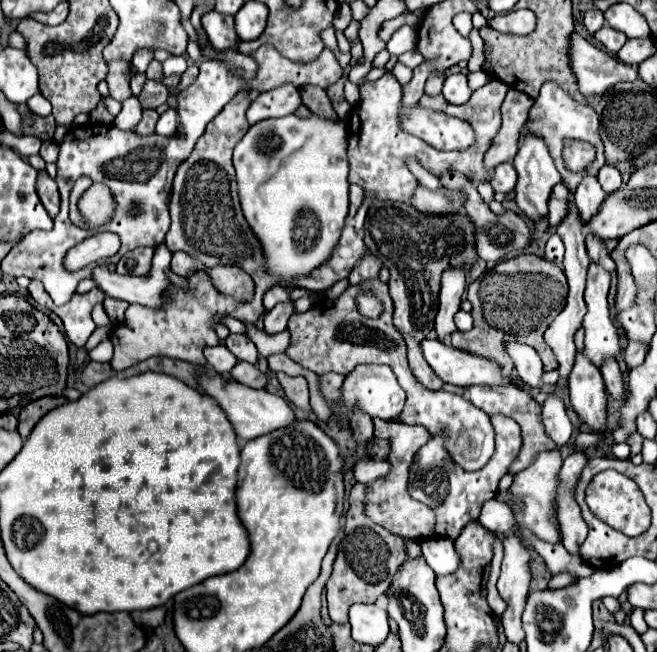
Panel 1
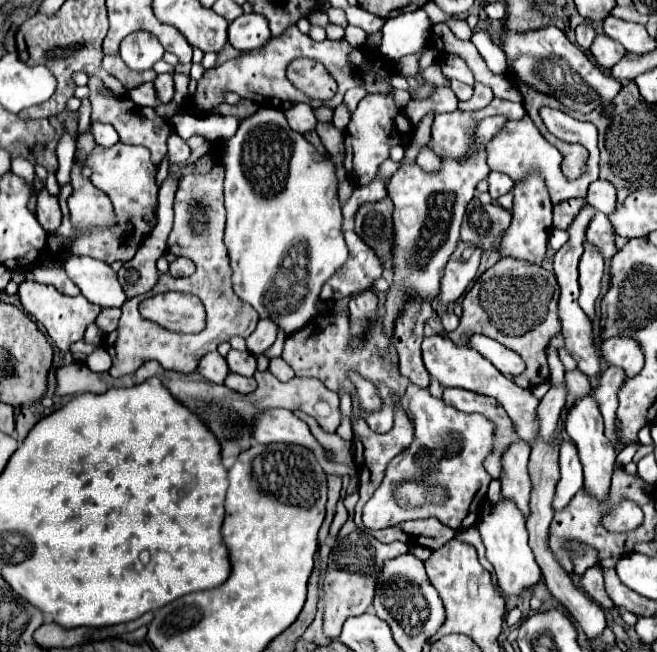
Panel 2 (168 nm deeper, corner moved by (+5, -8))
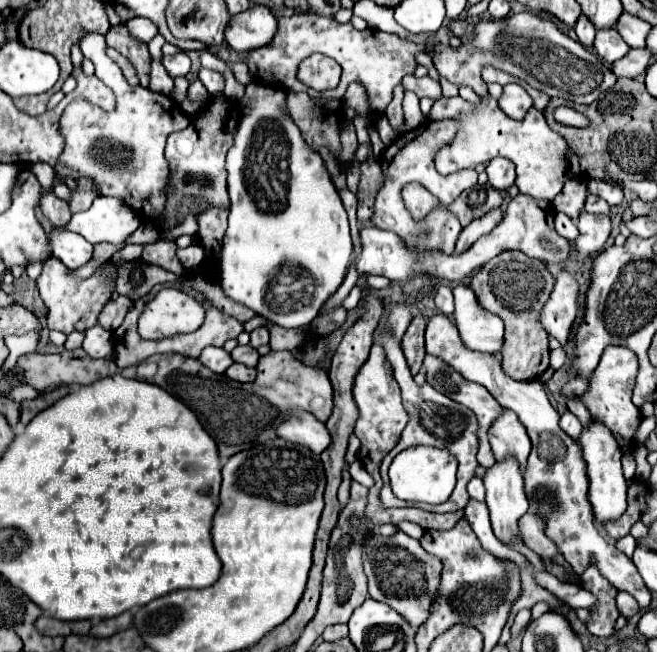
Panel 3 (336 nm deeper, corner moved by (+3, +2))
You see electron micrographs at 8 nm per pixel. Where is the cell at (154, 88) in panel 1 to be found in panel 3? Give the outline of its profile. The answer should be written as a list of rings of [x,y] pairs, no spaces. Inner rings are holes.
[[[179,51],[177,55],[165,55],[163,65],[171,77],[185,77],[191,69],[191,61],[183,51]]]

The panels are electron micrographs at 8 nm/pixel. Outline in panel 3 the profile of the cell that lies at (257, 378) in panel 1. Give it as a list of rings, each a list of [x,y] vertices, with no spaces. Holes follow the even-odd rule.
[[[233,363],[227,371],[225,371],[227,377],[231,377],[233,381],[239,381],[239,383],[249,383],[249,381],[255,381],[257,377],[257,371],[247,367],[247,365],[241,365],[241,363]]]

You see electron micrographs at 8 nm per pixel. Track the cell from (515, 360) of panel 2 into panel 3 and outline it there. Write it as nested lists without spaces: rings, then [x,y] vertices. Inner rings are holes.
[[[467,283],[453,287],[455,325],[465,347],[481,353],[499,353],[503,345],[503,321],[483,309]]]

